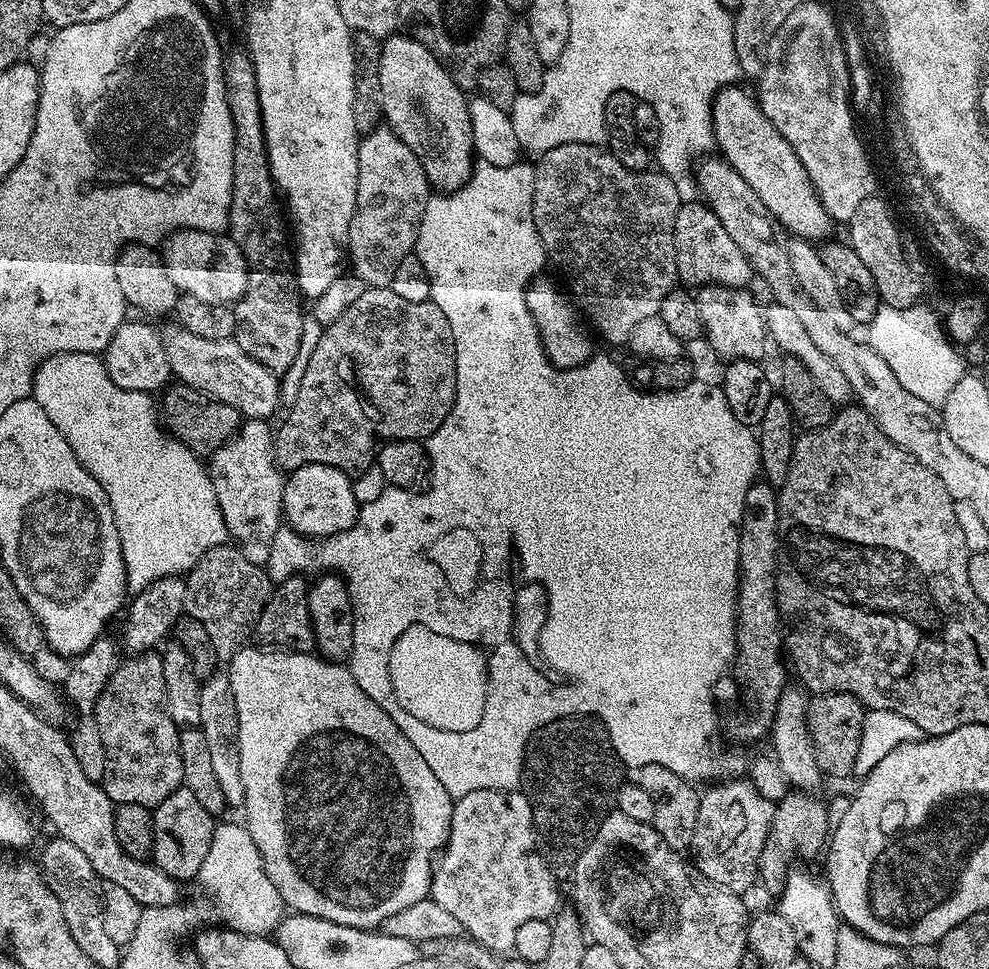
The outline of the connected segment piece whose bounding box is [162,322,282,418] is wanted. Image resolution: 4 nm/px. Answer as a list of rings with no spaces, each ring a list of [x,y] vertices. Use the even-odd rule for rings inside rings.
[[[176,322],[163,329],[162,335],[172,376],[179,383],[189,384],[194,390],[213,396],[218,402],[226,402],[226,406],[234,406],[244,418],[272,418],[276,407],[281,406],[281,381],[277,373],[250,358],[246,350],[237,346],[235,339],[198,338],[198,334],[187,332]]]

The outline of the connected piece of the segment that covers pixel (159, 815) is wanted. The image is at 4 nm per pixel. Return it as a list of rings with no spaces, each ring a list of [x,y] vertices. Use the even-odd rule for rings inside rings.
[[[181,786],[175,788],[161,804],[152,809],[152,825],[154,826],[154,842],[150,857],[151,863],[161,868],[166,874],[170,874],[170,878],[181,882],[195,881],[199,877],[200,867],[206,859],[206,853],[210,851],[210,842],[217,826],[213,813],[208,812],[206,806],[198,802],[198,798],[194,798],[194,790]]]

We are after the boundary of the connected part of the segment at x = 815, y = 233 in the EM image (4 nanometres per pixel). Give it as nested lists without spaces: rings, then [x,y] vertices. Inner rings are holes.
[[[740,86],[720,89],[712,103],[712,125],[716,135],[715,147],[719,155],[732,165],[742,178],[746,178],[750,190],[762,198],[766,210],[793,237],[813,242],[824,242],[834,227],[832,215],[822,206],[816,187],[810,182],[807,170],[802,166],[798,154],[778,134],[778,130],[760,109],[757,97],[743,92]]]

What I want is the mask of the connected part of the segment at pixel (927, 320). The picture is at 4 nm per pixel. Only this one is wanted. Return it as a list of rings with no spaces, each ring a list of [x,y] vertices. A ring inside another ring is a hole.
[[[915,306],[908,309],[878,308],[866,325],[866,342],[890,366],[894,378],[910,390],[922,402],[942,406],[966,372],[966,361],[953,344],[941,317],[935,316],[928,308]]]

